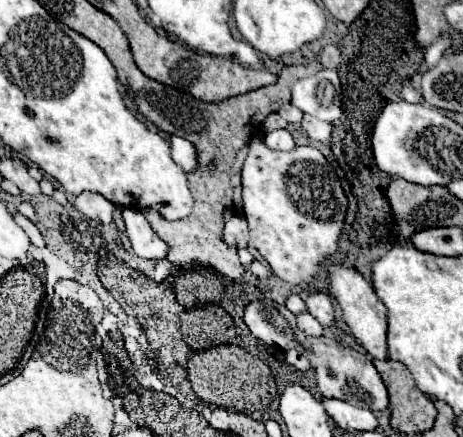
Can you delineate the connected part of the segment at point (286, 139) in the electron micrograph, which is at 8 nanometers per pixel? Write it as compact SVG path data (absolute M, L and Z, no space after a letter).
M272 130L264 136L264 142L272 150L292 150L296 146L294 138L288 130Z

